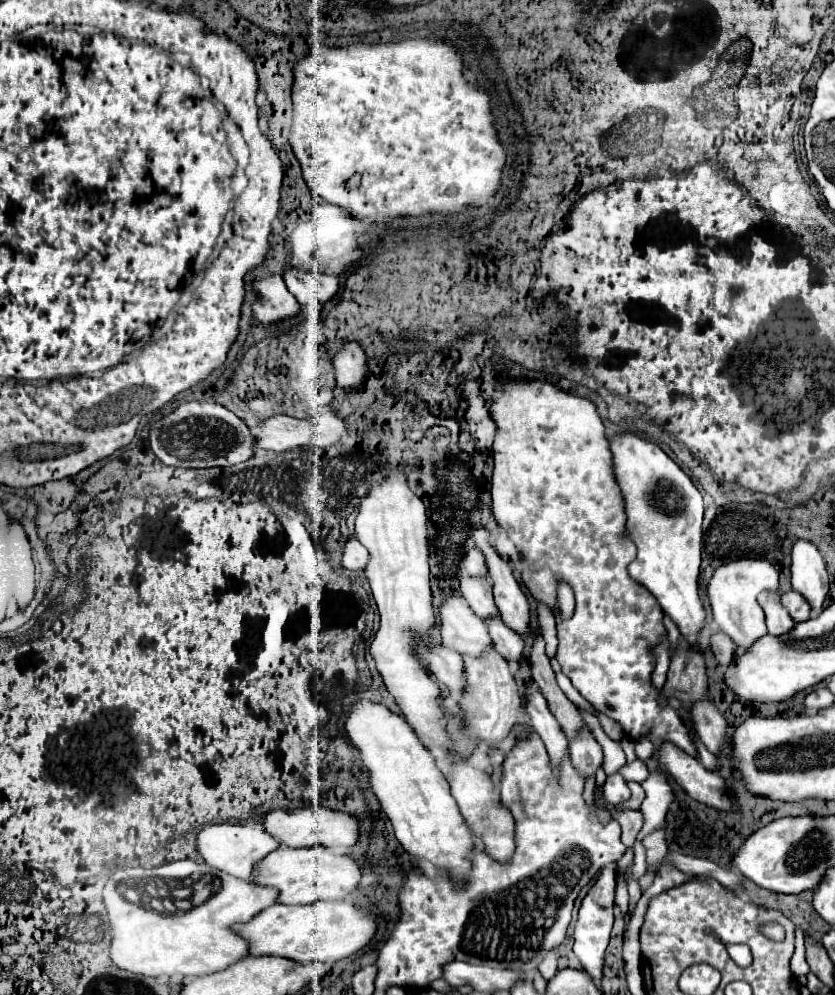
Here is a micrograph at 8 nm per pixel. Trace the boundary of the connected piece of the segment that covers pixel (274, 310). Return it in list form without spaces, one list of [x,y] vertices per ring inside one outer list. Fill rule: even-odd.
[[[281,276],[255,280],[255,292],[257,302],[253,304],[253,312],[263,326],[271,326],[285,318],[293,318],[301,312],[301,304],[287,290]]]

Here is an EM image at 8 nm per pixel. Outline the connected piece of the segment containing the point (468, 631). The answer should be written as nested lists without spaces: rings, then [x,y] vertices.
[[[459,596],[447,598],[441,606],[441,636],[443,646],[461,656],[479,658],[493,646],[485,622],[479,620]]]

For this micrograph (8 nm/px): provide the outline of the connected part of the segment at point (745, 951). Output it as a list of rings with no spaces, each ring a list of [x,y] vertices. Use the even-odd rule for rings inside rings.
[[[728,944],[727,945],[727,952],[730,958],[737,964],[737,965],[745,965],[748,966],[752,962],[752,954],[747,945],[741,944]]]

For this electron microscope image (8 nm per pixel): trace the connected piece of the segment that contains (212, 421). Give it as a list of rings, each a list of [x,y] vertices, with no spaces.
[[[207,400],[185,402],[175,412],[157,420],[149,432],[149,444],[163,464],[181,468],[233,466],[253,458],[255,454],[255,438],[249,426],[225,406]]]

